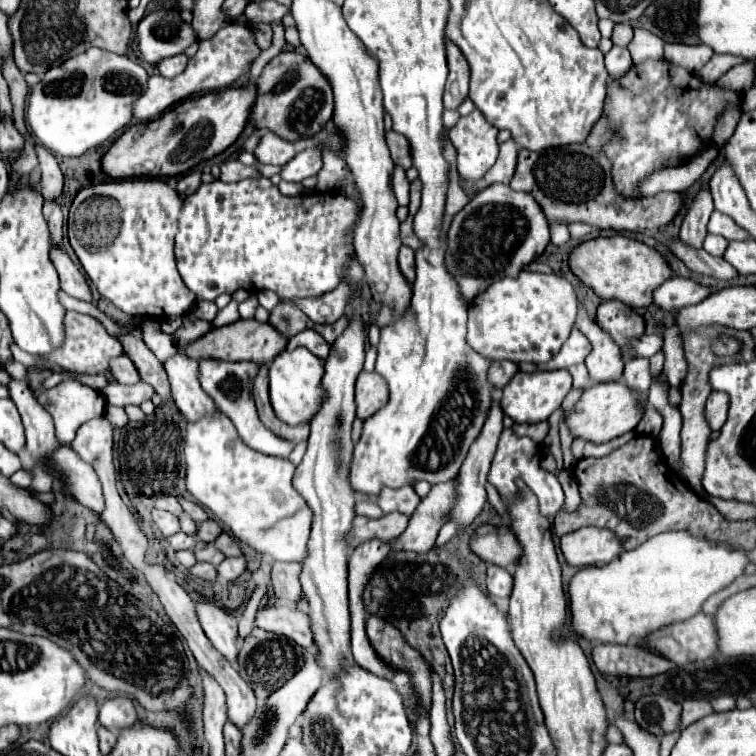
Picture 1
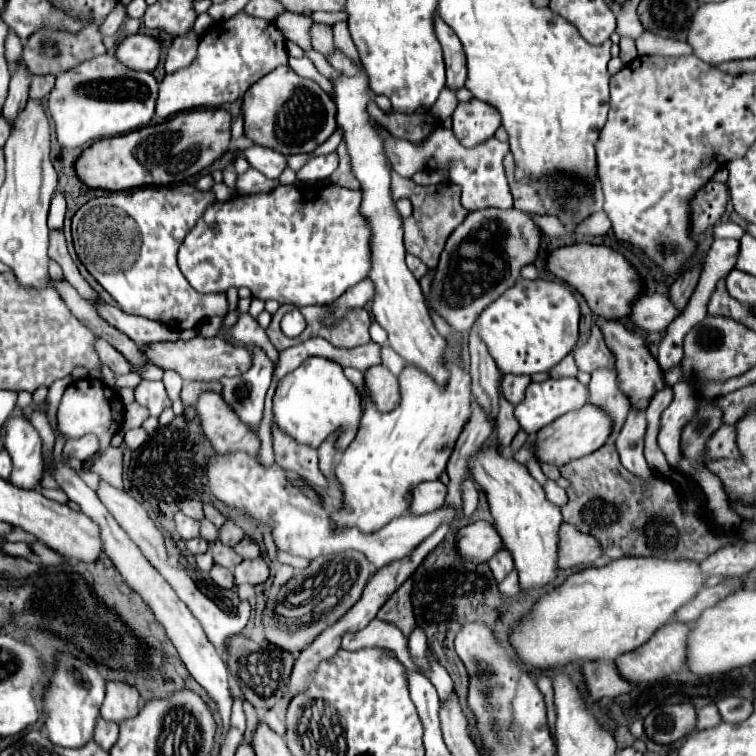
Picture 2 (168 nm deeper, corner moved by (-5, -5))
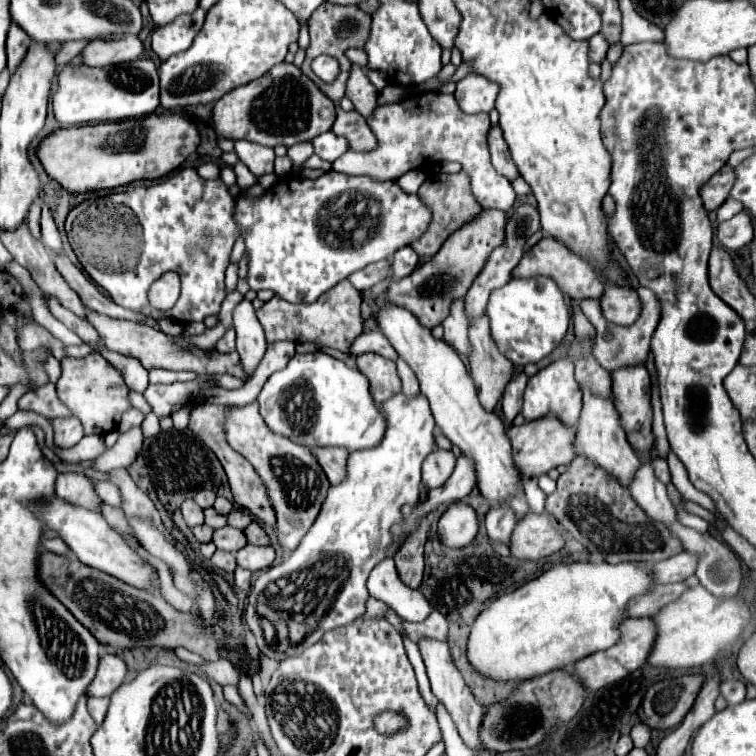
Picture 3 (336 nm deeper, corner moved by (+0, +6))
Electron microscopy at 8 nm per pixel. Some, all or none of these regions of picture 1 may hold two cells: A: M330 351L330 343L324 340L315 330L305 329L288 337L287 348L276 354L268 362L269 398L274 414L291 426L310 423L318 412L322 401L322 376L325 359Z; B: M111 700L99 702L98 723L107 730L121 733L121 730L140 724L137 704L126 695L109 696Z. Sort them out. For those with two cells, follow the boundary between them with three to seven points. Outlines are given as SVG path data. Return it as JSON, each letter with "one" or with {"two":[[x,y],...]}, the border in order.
{"A":{"two":[[286,349],[303,346],[322,361]]},"B":"one"}

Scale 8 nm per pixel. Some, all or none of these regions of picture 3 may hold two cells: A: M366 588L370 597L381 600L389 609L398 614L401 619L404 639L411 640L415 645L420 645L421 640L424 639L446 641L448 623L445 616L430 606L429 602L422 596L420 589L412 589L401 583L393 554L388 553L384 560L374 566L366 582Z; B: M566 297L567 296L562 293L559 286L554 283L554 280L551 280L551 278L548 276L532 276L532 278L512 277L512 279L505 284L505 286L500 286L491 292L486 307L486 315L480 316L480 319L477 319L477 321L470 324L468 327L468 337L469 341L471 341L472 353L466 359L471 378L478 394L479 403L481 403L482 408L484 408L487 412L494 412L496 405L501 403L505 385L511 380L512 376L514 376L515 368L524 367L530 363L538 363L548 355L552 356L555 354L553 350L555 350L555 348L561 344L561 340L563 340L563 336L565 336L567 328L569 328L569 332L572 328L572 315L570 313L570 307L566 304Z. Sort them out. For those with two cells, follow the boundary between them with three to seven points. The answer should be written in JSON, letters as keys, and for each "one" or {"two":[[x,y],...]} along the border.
{"A":{"two":[[433,610],[420,621],[413,622],[401,619]]},"B":{"two":[[486,315],[493,342],[515,367]]}}

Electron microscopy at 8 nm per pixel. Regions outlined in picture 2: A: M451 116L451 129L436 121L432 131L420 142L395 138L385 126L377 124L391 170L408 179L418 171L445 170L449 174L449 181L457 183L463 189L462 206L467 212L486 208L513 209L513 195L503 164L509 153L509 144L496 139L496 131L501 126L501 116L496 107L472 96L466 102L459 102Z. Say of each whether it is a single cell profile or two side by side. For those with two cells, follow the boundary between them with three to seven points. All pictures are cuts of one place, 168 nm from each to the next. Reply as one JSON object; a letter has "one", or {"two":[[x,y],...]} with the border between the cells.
{"A":{"two":[[451,128],[458,140],[466,147],[474,146],[489,137],[495,136]]}}

